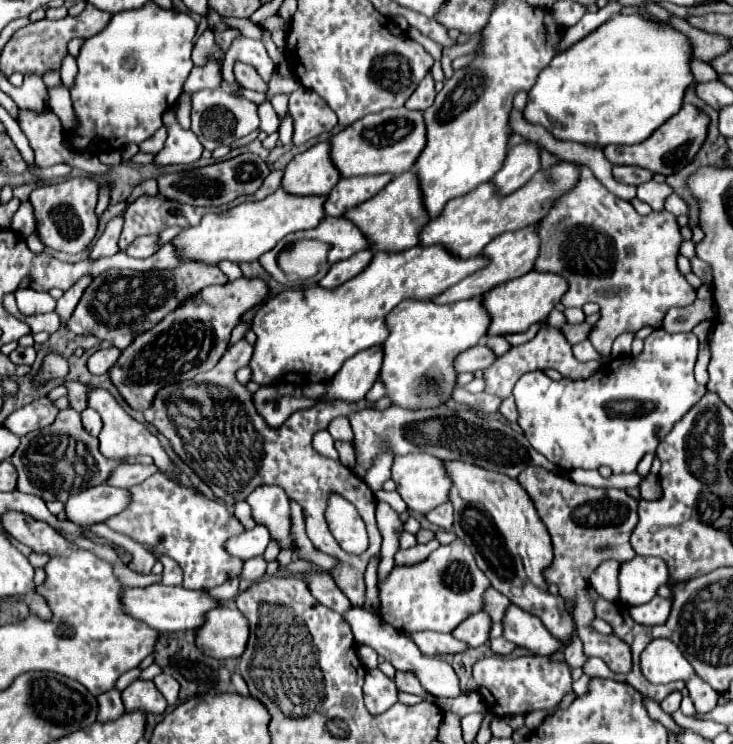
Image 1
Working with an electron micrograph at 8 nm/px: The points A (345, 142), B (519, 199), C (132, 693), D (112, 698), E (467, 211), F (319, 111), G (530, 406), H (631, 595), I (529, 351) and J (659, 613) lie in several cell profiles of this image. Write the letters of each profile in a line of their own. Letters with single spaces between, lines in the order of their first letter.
A
B E
C
D
F
G
H
I
J

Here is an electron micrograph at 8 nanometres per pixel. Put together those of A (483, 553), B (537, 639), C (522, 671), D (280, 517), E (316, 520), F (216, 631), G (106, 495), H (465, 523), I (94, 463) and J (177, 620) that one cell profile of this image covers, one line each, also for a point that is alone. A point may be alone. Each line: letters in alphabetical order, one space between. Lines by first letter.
A H
B
C
D
E
F
G
I
J

